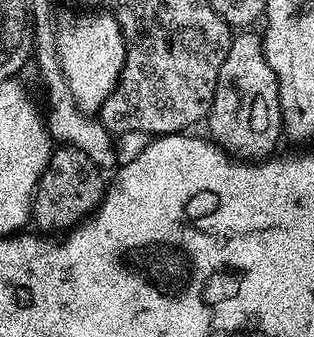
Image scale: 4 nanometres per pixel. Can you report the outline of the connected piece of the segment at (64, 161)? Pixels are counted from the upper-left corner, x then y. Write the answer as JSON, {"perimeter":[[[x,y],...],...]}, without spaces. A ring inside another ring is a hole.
{"perimeter":[[[72,145],[53,148],[46,171],[32,194],[31,220],[40,231],[67,231],[76,228],[85,217],[92,216],[106,192],[106,177],[86,152]]]}

